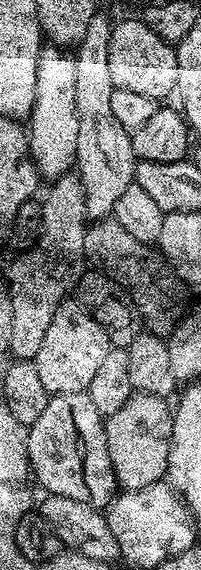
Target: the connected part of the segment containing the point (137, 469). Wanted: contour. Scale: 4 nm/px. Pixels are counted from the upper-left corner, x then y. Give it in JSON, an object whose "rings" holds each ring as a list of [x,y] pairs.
{"rings":[[[134,392],[117,412],[104,419],[104,424],[105,447],[122,491],[147,488],[164,479],[173,427],[171,406],[166,399]]]}

